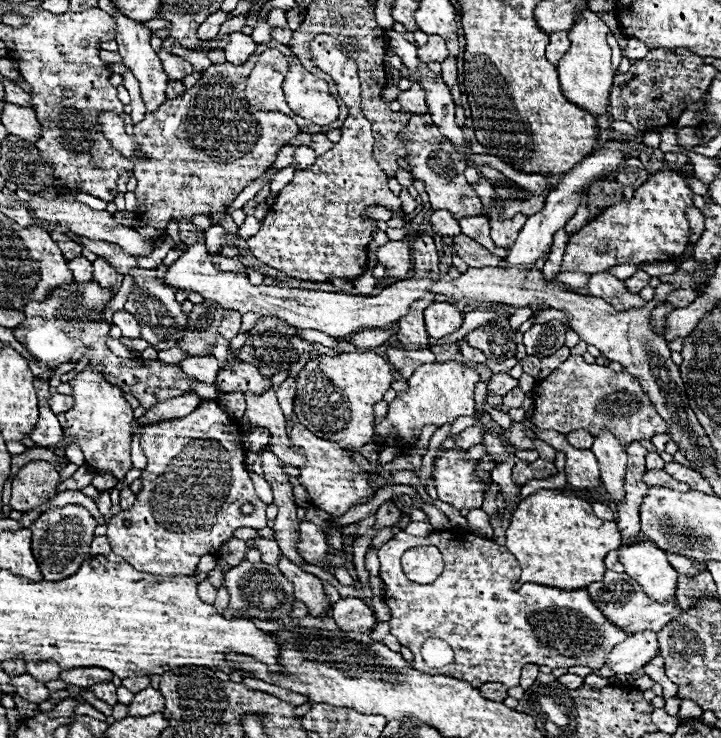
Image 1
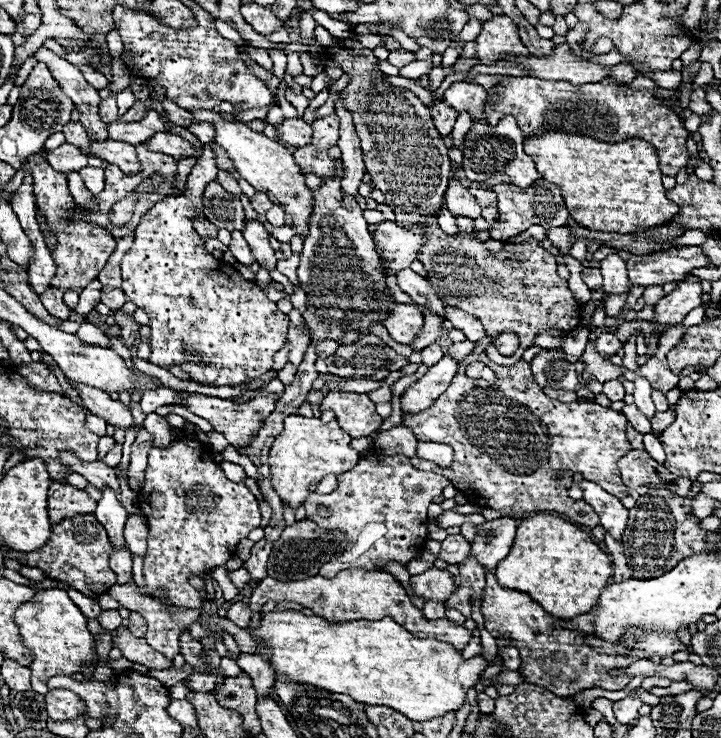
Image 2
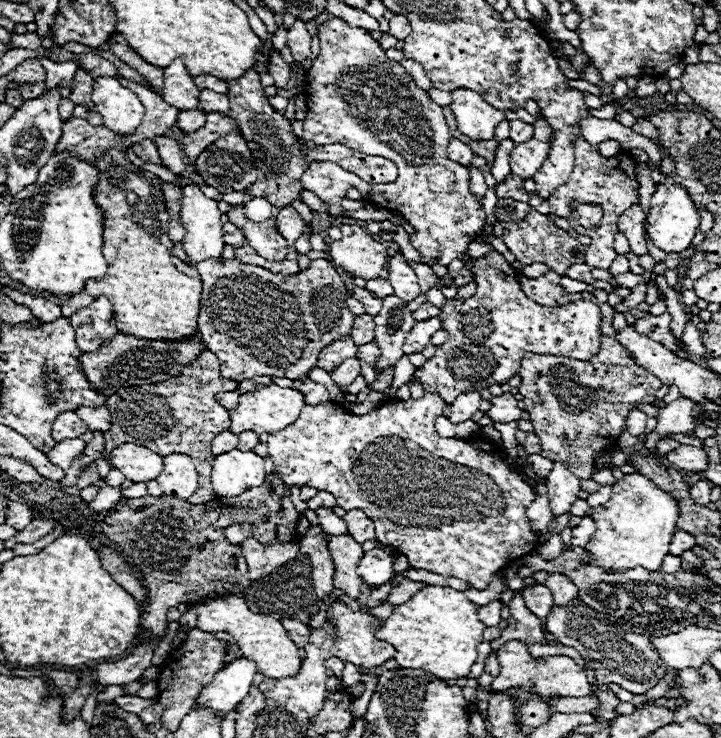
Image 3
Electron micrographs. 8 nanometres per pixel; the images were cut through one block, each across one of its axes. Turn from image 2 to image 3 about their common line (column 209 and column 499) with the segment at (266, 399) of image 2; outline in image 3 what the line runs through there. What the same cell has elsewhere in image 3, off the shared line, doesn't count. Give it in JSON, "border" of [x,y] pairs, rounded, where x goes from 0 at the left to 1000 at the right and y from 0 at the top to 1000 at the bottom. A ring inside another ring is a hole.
{"border":[[[702,531],[696,537],[685,537],[680,542],[682,553],[677,556],[680,566],[685,572],[713,572],[713,569],[721,569],[721,550],[718,550],[718,542],[713,534]]]}

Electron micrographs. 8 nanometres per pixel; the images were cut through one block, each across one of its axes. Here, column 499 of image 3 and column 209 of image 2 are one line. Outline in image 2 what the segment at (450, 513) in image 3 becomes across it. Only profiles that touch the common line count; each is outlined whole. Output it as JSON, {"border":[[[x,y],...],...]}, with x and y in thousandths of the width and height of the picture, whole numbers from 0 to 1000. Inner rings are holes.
{"border":[[[244,593],[233,607],[208,607],[202,653],[191,680],[208,718],[200,756],[202,799],[208,808],[252,824],[280,824],[280,799],[269,797],[264,783],[311,767],[322,756],[327,737],[350,715],[361,713],[352,669],[336,653],[316,650],[294,623],[294,610],[264,593]]]}

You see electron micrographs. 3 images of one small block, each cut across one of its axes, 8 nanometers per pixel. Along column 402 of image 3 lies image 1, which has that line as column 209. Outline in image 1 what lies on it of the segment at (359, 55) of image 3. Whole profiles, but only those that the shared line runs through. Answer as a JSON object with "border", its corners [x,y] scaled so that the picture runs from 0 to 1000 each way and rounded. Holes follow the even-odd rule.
{"border":[[[377,54],[372,60],[361,60],[347,76],[347,81],[336,89],[322,89],[319,84],[291,89],[269,114],[269,119],[258,122],[247,133],[230,136],[216,152],[205,152],[200,163],[186,171],[186,184],[178,195],[172,195],[172,211],[183,214],[189,201],[202,211],[200,217],[186,217],[186,241],[191,244],[191,252],[186,257],[191,271],[189,293],[197,301],[219,309],[226,318],[230,317],[230,306],[236,304],[236,298],[247,298],[250,325],[258,333],[272,331],[272,325],[283,322],[283,314],[266,304],[266,293],[297,293],[311,287],[350,244],[369,233],[369,228],[380,220],[386,203],[416,179],[416,173],[402,157],[388,152],[355,149],[338,136],[344,103],[350,100],[358,76],[374,65],[386,65],[386,57]]]}

